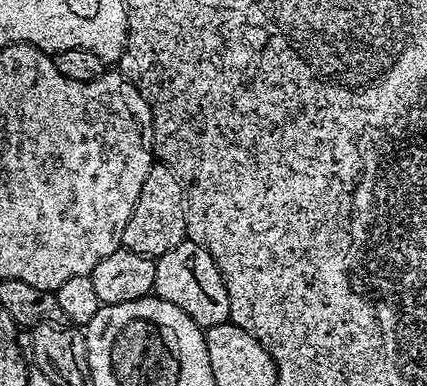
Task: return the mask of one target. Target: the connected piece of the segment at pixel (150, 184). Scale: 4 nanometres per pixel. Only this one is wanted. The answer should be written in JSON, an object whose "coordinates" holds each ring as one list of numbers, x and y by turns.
{"coordinates":[[153,164,151,171,146,175,146,183,142,183,138,203,134,203,130,223,126,223,126,231,122,231,121,246,153,259,178,247,178,243,186,240,188,231,185,208,184,185,177,179,176,172,168,165]]}

